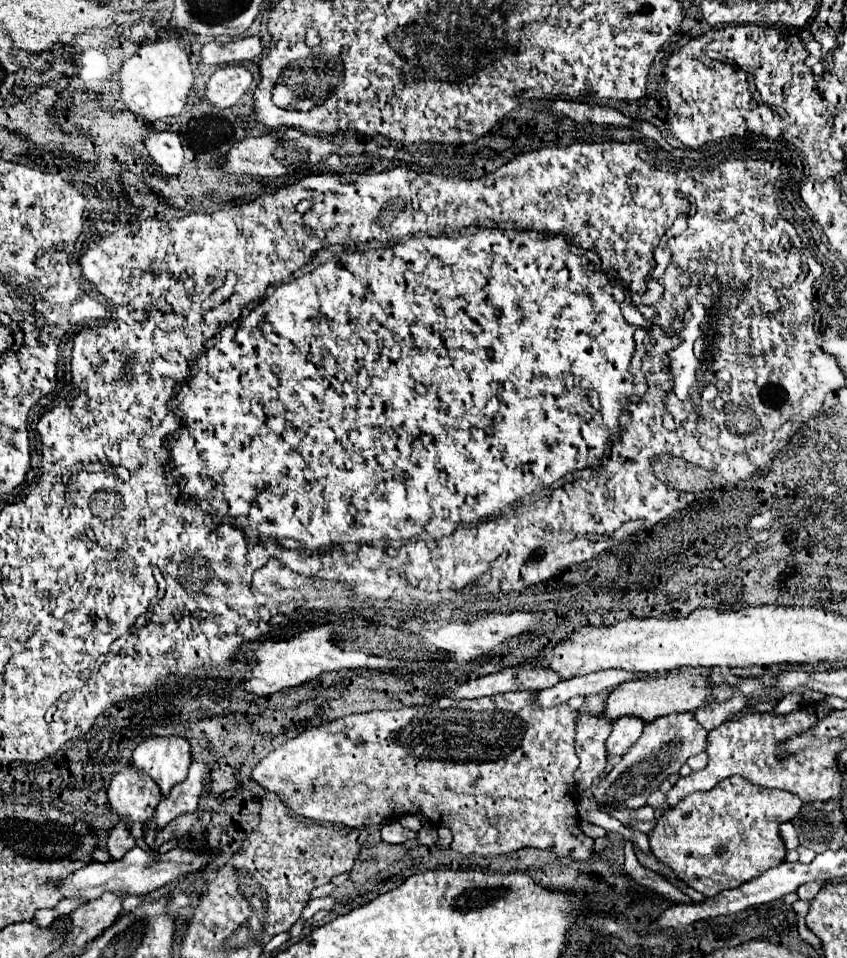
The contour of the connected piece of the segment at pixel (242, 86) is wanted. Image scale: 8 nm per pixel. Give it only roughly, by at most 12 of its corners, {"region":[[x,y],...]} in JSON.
{"region":[[244,66],[218,68],[204,90],[214,108],[236,104],[252,84]]}

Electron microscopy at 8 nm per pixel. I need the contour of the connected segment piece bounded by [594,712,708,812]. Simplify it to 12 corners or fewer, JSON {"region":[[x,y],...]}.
{"region":[[692,712],[660,716],[594,786],[604,812],[648,794],[704,752]]}

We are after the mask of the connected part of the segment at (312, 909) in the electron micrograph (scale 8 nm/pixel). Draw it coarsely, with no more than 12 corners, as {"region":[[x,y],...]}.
{"region":[[312,898],[302,912],[310,920],[318,910],[332,910],[334,898]]}

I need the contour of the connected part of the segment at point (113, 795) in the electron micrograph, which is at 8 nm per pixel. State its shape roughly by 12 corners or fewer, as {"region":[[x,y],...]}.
{"region":[[130,764],[112,776],[114,812],[146,822],[162,794]]}

